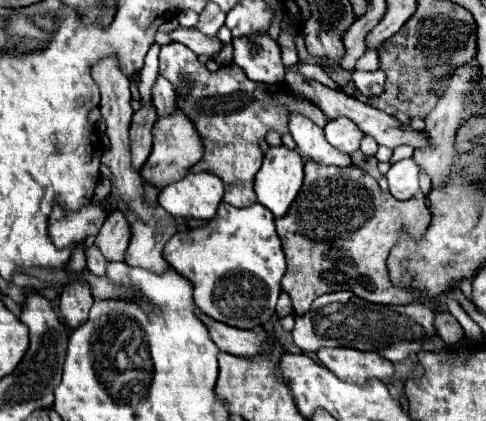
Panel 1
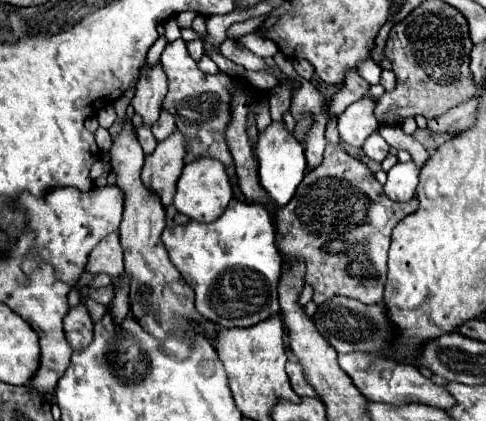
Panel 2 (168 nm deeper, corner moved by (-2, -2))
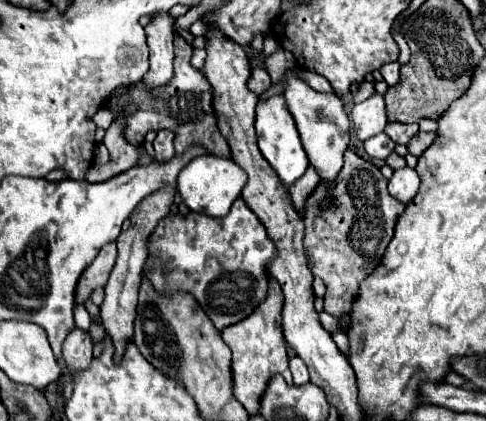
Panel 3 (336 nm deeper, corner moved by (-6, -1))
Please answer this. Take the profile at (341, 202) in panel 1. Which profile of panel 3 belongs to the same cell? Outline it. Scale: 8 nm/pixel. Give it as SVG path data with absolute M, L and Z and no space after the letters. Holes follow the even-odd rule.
M350 149L344 155L344 167L336 181L332 185L320 183L310 195L304 211L304 249L312 275L326 283L326 313L334 315L336 319L342 319L342 315L350 313L350 303L356 297L360 281L372 273L382 259L394 235L396 219L404 207L404 203L396 201L388 193L386 179L380 169Z

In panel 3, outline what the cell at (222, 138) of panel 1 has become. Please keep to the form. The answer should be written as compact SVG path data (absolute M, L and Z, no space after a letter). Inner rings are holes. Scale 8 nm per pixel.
M180 35L174 37L174 77L164 85L164 87L144 87L144 83L136 83L132 87L118 87L114 95L106 101L106 107L114 113L114 119L120 115L126 115L126 125L124 125L124 139L132 145L140 145L146 137L148 131L158 131L158 129L168 129L174 133L174 147L176 155L182 155L186 147L200 143L204 145L212 155L222 155L230 157L226 153L226 139L216 127L216 117L212 109L212 89L206 77L190 65L190 55L192 47L186 43Z

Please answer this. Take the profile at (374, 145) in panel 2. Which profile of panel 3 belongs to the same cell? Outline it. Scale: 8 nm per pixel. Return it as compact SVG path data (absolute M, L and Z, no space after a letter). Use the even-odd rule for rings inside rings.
M378 133L364 141L364 149L372 159L386 159L394 151L394 141L386 133Z

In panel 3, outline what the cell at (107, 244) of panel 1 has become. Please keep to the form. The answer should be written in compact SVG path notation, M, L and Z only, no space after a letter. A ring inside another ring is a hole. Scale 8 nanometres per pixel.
M112 241L106 247L102 247L92 265L86 267L86 271L80 275L80 281L76 285L76 303L84 303L96 287L106 285L114 261L116 261L116 243Z

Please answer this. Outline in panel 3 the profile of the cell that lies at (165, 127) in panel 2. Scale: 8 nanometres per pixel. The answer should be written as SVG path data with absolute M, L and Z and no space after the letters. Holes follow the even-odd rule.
M168 129L158 131L158 137L154 139L154 159L156 161L170 161L174 155L174 145L172 145L174 133L170 133Z

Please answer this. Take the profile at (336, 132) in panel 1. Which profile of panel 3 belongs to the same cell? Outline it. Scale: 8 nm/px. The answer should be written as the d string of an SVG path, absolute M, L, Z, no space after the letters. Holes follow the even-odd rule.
M374 93L372 97L368 97L366 101L354 105L350 119L354 123L356 135L366 141L378 133L384 131L388 117L386 117L386 107L384 107L384 97Z

